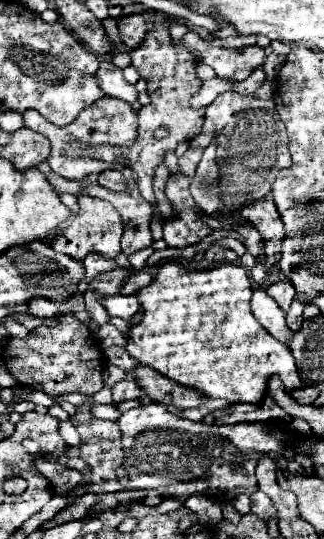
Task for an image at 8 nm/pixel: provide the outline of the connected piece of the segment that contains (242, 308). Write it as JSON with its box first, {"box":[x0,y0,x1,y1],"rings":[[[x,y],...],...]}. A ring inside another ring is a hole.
{"box":[125,261,301,403],"rings":[[[165,261],[153,283],[135,293],[143,311],[141,321],[129,329],[125,349],[141,365],[229,403],[259,403],[271,375],[279,375],[291,393],[301,387],[293,355],[251,313],[251,289],[247,271],[233,263],[189,271],[175,261]]]}

